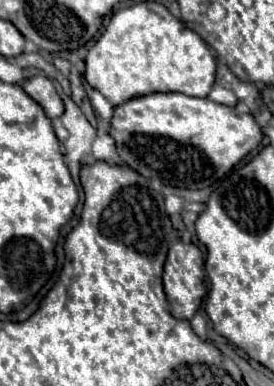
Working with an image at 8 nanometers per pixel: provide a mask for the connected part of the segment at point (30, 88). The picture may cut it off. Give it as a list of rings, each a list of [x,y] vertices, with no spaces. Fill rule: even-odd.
[[[35,75],[35,77],[29,77],[29,79],[23,79],[23,83],[19,83],[23,87],[23,91],[35,99],[47,113],[47,117],[55,119],[55,117],[61,117],[65,107],[63,107],[63,101],[59,99],[53,83],[43,77],[43,75]]]

